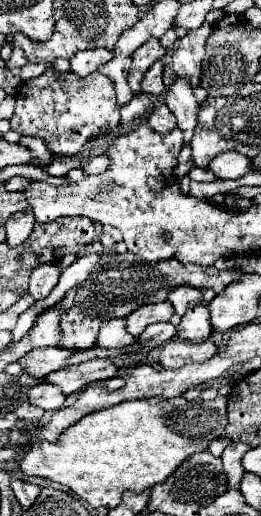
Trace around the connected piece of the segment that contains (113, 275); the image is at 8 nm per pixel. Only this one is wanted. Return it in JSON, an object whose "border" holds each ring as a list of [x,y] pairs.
{"border":[[[111,252],[107,258],[107,264],[99,266],[93,272],[91,280],[85,280],[79,284],[79,292],[75,296],[73,310],[65,312],[61,316],[61,330],[63,340],[59,342],[59,348],[91,348],[97,340],[97,332],[101,326],[101,320],[105,318],[119,318],[127,316],[139,306],[165,302],[171,288],[177,288],[179,284],[189,284],[199,290],[213,290],[215,294],[223,292],[227,284],[233,284],[235,280],[241,280],[245,272],[239,268],[227,268],[217,270],[215,266],[199,266],[199,264],[179,264],[177,260],[163,260],[163,262],[147,262],[143,258],[133,256],[131,252],[115,254]]]}

